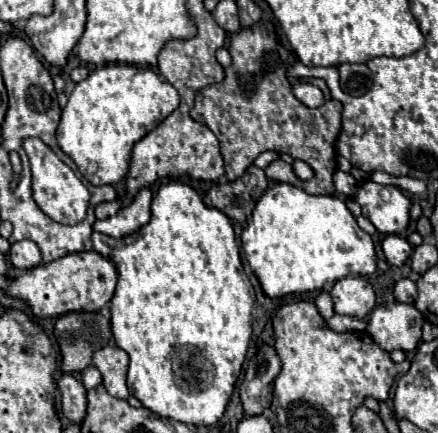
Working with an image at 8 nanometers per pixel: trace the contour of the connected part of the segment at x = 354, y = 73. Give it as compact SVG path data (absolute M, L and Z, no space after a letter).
M342 64L340 72L340 88L350 96L362 96L372 88L372 72L366 64Z

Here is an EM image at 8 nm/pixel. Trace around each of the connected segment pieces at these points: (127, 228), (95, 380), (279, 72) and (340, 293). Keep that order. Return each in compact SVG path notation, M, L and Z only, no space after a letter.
M142 188L136 198L132 200L130 206L120 208L116 216L106 218L106 220L96 220L92 224L92 228L96 232L108 234L112 238L122 238L128 236L132 232L136 232L138 228L142 228L148 220L150 220L150 204L152 204L152 190L150 188Z
M88 366L84 372L82 372L82 384L90 390L90 388L94 388L94 386L98 386L102 382L102 376L100 376L100 372L94 368L94 366Z
M260 20L234 34L228 52L232 56L232 64L226 68L224 82L202 88L196 94L194 108L190 110L192 120L210 128L218 138L226 178L240 178L254 158L266 150L286 152L312 166L314 178L312 184L308 184L308 194L332 194L342 104L338 100L326 100L318 108L308 108L292 94L292 84L286 72L292 64L296 64L296 56L278 42L270 20Z
M362 276L340 278L330 296L334 300L336 314L348 314L356 318L366 318L376 304L374 286Z

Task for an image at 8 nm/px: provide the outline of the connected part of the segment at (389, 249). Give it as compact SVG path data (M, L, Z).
M388 234L382 240L382 250L384 250L386 260L394 266L402 266L412 254L410 242L404 236L398 236L398 234Z

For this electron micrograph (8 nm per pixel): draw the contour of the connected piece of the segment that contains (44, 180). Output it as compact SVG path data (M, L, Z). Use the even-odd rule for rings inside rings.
M26 138L24 150L30 158L34 200L40 206L40 210L58 224L78 224L78 222L82 222L84 216L86 216L86 210L88 210L88 202L90 202L90 192L82 184L82 180L42 140Z

